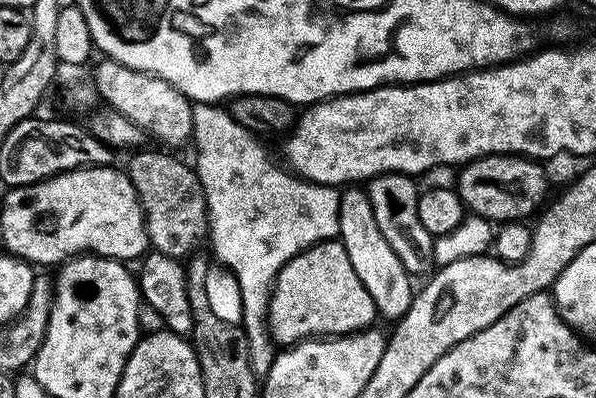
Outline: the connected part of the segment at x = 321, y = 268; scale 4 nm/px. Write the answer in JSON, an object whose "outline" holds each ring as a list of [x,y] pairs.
{"outline":[[[340,241],[316,243],[299,252],[277,275],[269,292],[267,326],[269,338],[277,345],[292,345],[314,337],[351,335],[374,326],[379,316],[371,293],[363,289],[363,281],[347,257]]]}

